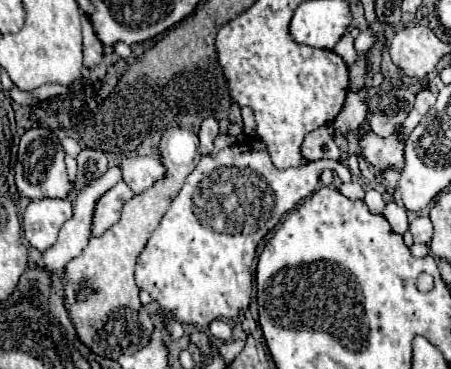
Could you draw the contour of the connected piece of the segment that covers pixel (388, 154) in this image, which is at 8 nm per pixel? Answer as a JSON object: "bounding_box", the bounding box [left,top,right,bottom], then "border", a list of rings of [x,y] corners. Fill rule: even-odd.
{"bounding_box":[358,126,404,172],"border":[[[398,126],[394,134],[386,138],[376,136],[372,130],[358,134],[360,156],[380,172],[386,172],[388,168],[396,168],[398,172],[402,172],[404,170],[404,142],[400,140],[400,130],[402,126]]]}

